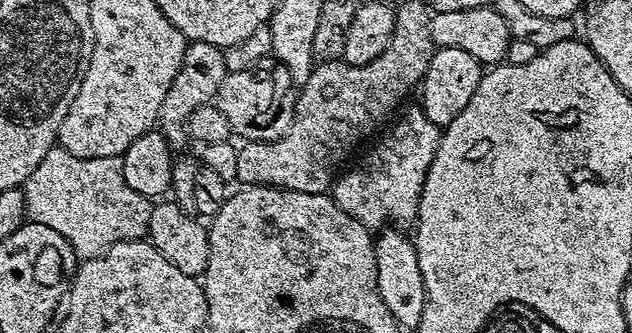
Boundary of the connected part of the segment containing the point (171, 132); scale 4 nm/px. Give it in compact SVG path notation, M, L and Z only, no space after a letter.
M188 42L188 47L182 58L182 68L178 76L174 78L174 84L170 84L170 92L166 92L166 100L162 100L158 129L173 148L184 148L189 145L190 134L186 127L189 125L192 113L198 108L209 105L215 99L218 88L222 88L222 80L228 75L224 51L214 44L202 44L201 42Z

